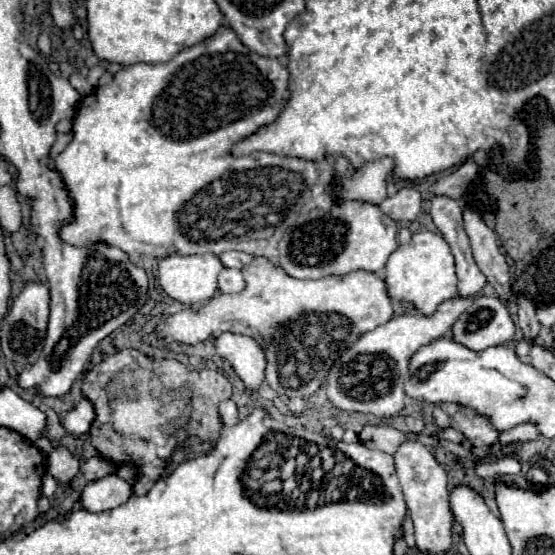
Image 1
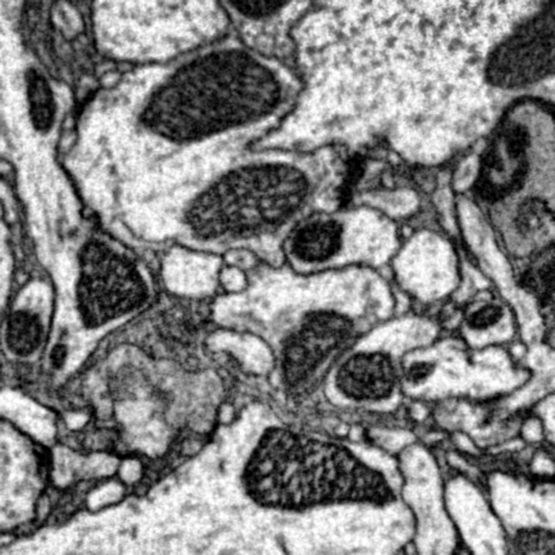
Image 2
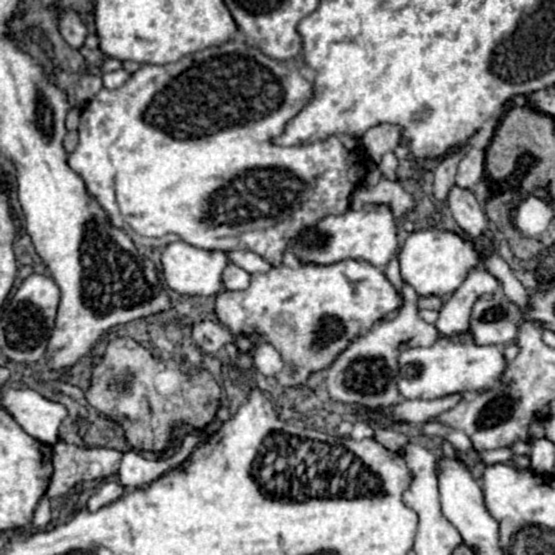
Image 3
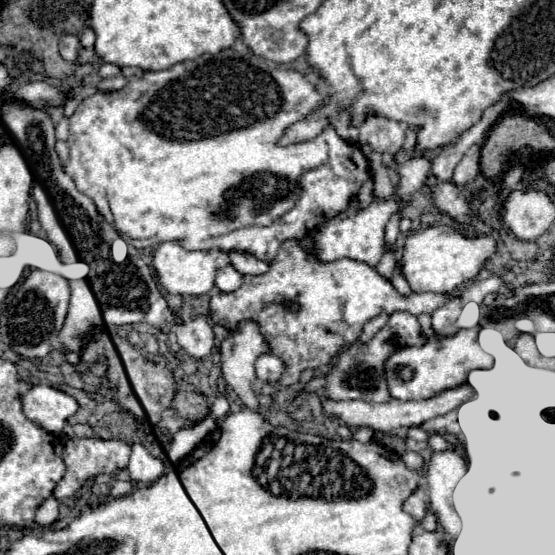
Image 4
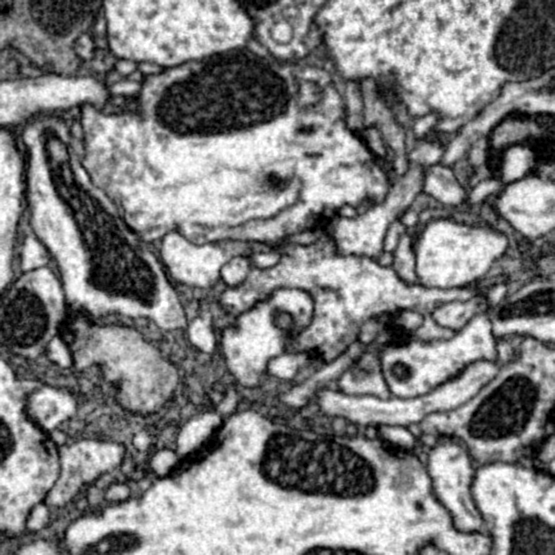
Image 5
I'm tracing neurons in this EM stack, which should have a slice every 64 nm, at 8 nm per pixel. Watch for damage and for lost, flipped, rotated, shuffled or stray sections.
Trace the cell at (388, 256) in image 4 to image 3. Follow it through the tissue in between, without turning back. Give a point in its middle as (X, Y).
(393, 273)

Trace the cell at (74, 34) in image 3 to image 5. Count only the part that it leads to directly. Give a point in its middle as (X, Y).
(85, 47)

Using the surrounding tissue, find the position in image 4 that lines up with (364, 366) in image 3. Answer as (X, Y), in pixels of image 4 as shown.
(359, 369)

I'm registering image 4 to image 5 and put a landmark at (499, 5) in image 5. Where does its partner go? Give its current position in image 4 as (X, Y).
(497, 6)

